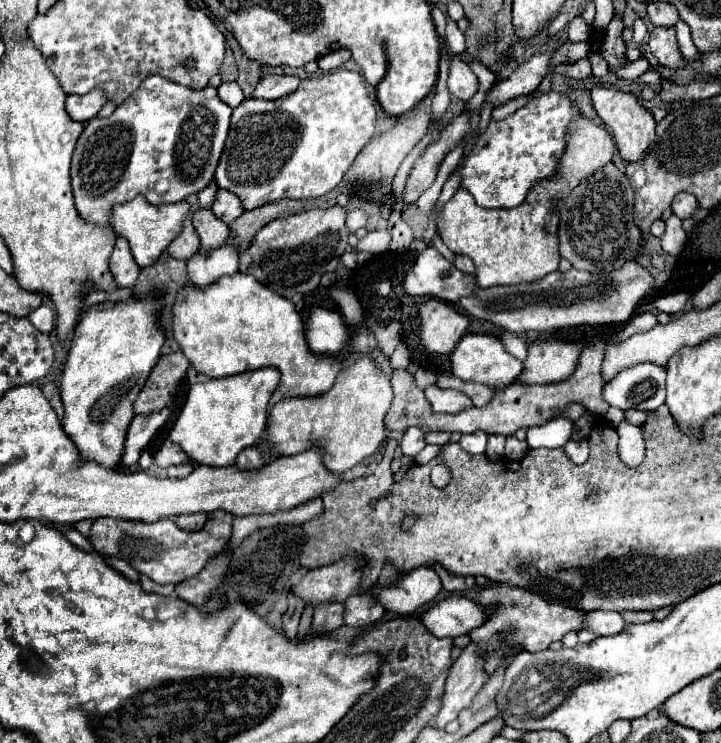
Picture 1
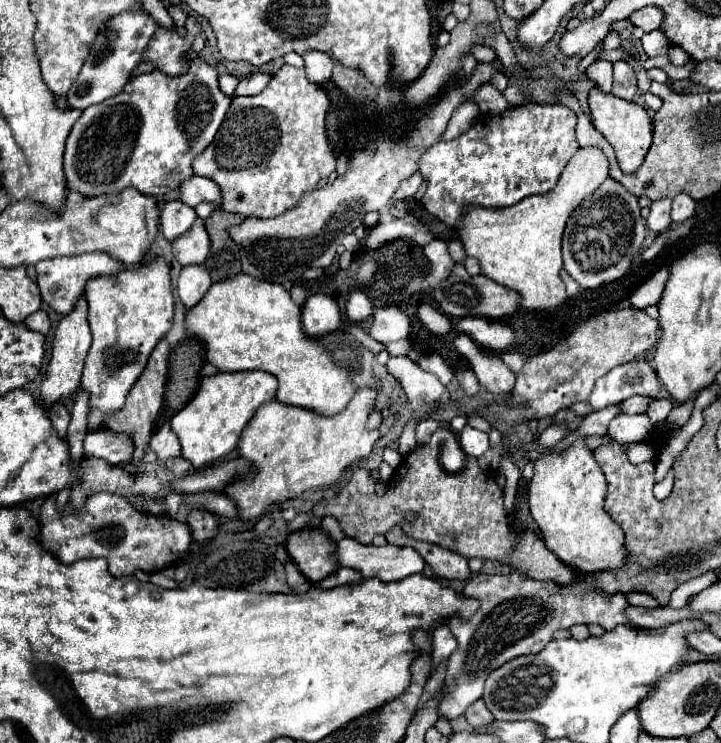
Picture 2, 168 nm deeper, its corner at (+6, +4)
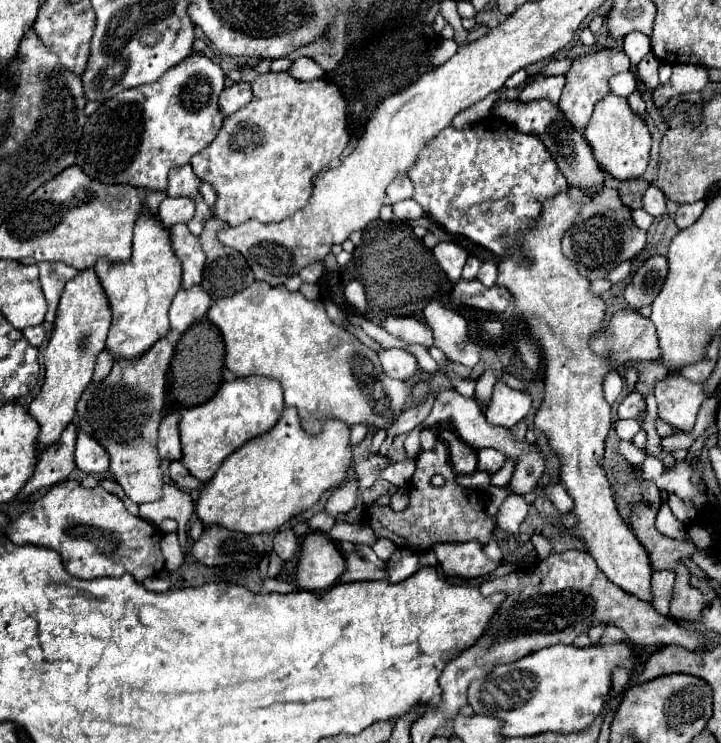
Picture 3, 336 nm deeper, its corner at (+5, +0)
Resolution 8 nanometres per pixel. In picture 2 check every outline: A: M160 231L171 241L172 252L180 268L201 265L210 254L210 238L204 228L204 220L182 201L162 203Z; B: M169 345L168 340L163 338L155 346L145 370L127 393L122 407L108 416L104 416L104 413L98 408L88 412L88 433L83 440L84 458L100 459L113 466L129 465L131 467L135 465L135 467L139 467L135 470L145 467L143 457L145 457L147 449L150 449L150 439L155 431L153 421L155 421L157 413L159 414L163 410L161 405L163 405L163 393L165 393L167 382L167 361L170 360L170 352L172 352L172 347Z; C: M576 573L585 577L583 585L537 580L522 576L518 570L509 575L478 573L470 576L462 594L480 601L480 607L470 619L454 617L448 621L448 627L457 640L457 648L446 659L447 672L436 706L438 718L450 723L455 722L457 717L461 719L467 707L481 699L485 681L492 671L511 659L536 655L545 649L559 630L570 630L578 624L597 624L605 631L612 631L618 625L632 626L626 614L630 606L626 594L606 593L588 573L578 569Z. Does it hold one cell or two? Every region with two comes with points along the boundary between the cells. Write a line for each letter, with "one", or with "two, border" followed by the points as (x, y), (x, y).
A: two, border (197, 217), (185, 231), (172, 242)
B: two, border (88, 431), (108, 429), (112, 432), (126, 434), (133, 447), (129, 464)
C: one

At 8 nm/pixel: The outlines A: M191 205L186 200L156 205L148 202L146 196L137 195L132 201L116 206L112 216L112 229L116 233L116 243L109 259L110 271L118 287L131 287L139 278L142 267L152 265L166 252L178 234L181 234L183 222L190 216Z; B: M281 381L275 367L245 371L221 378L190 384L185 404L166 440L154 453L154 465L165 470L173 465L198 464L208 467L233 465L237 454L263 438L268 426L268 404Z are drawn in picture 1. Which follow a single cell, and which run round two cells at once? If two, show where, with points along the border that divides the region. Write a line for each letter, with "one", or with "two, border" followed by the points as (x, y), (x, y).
A: two, border (116, 236), (121, 236), (128, 243), (132, 257), (141, 267)
B: two, border (167, 437), (175, 442), (192, 462)

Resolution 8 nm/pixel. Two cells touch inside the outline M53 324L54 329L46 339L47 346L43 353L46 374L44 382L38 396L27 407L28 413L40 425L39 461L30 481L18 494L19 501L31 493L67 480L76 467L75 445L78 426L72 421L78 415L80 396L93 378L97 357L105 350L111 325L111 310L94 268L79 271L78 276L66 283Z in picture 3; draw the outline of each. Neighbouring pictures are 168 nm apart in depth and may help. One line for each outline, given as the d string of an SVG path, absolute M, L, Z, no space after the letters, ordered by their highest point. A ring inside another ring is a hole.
M94 268L79 271L78 276L66 283L58 304L56 320L54 321L51 336L46 339L47 346L43 353L45 377L40 393L27 407L28 413L36 419L40 425L39 452L43 452L49 445L55 443L61 437L62 431L78 415L80 396L86 390L93 378L94 365L98 355L105 350L106 339L111 325L111 310L98 276Z
M70 422L62 431L61 437L39 454L39 461L36 464L33 476L17 496L19 501L25 499L31 493L48 489L68 479L70 473L76 467L77 432L78 426Z

